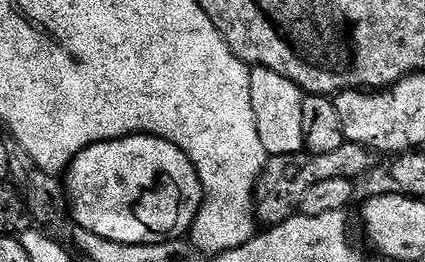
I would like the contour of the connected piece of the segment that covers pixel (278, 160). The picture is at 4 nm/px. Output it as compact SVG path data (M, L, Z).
M346 141L335 149L335 153L311 155L274 155L266 162L265 171L257 179L255 192L255 214L262 224L274 227L287 221L292 215L298 214L303 196L311 185L319 181L335 181L336 179L360 180L360 175L365 175L372 165L374 156L368 147L360 147Z

